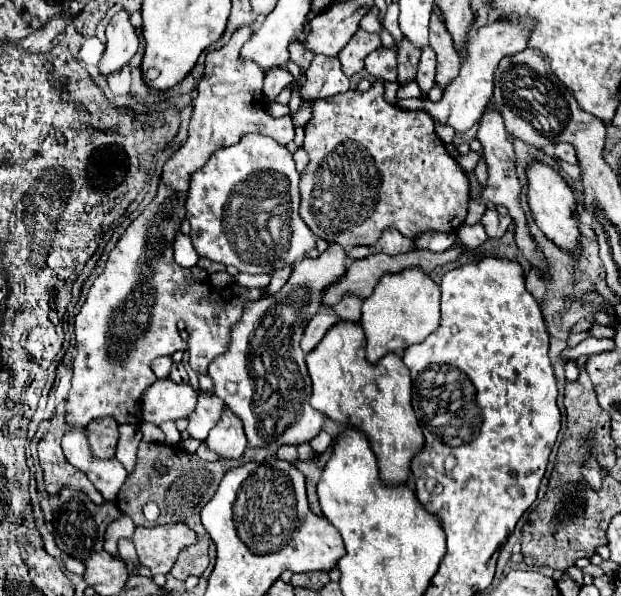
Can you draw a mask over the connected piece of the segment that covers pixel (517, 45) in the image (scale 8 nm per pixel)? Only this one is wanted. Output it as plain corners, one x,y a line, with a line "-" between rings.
521,19
515,21
495,21
489,25
483,25
479,31
467,37
465,41
465,57
461,59
461,71
459,77
453,79
453,83
445,89
441,101
431,103
431,101
417,101
417,99
401,99
397,101
399,107
421,107
425,109
431,117
437,121
451,125
457,133
465,133
471,129
475,123
479,123
481,115
485,113
487,105
493,99
493,73
499,65
499,61
505,55
519,53
527,47
527,37
529,37
529,25
531,21
527,19
525,23

